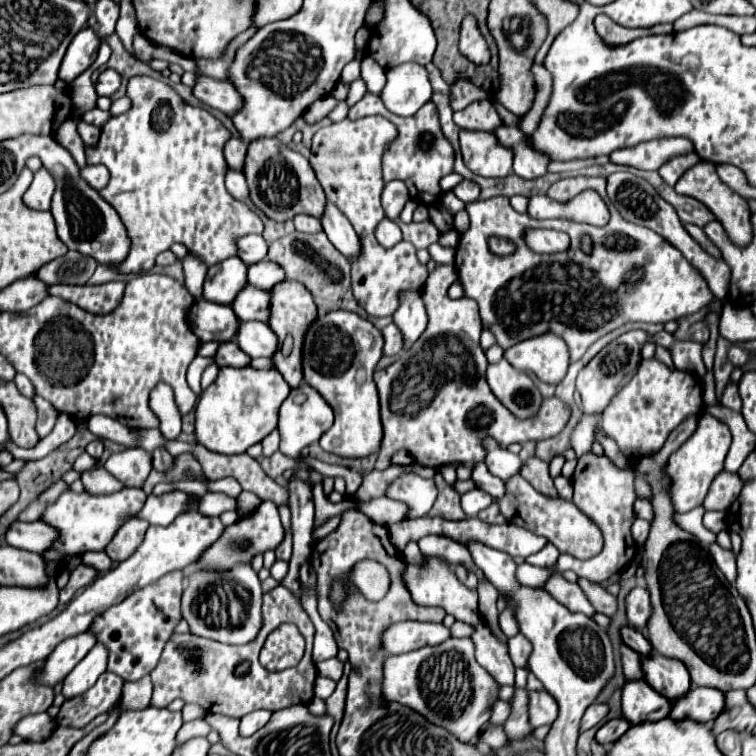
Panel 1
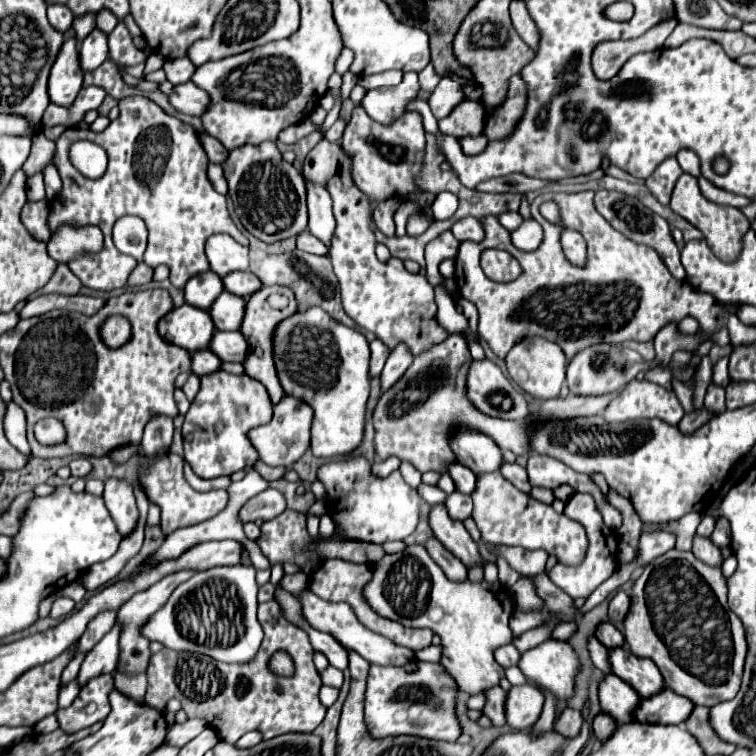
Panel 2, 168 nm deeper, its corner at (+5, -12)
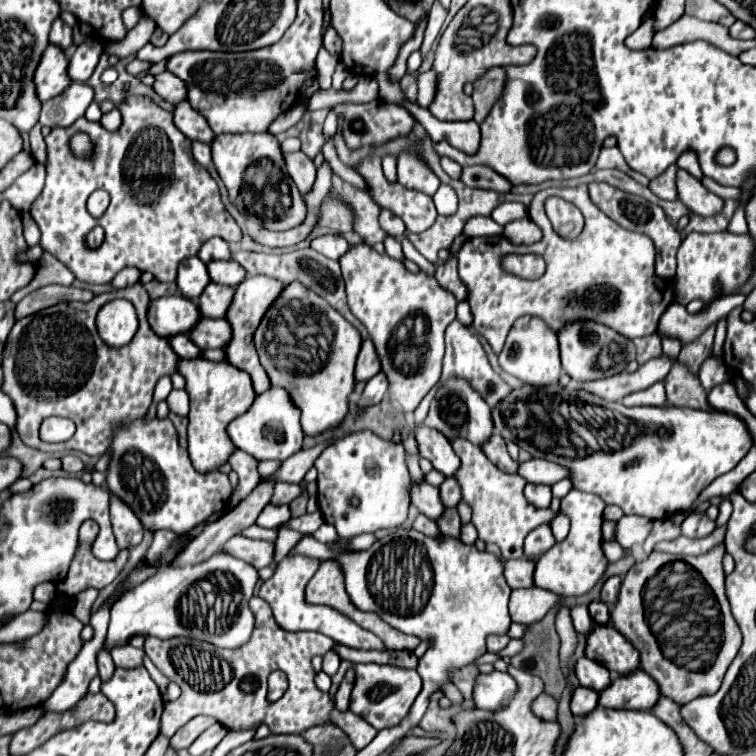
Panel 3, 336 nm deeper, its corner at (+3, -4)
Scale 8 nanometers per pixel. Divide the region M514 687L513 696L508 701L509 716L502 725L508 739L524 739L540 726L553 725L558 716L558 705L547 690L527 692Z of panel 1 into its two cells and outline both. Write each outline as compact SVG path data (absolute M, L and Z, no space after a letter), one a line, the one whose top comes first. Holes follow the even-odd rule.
M514 686L513 696L508 701L510 712L502 725L508 739L524 739L533 732L532 724L528 718L528 692L526 689Z
M547 690L528 692L528 718L532 729L553 725L558 716L558 705Z

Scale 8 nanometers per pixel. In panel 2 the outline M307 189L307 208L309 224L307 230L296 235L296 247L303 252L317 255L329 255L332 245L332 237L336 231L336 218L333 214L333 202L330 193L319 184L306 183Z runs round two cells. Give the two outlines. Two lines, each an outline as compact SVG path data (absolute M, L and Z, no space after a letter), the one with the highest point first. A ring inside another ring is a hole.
M306 183L306 189L309 215L307 230L330 249L337 225L330 193L319 184Z
M304 230L303 232L299 232L296 235L296 247L303 252L309 252L317 255L329 255L329 249L327 245L323 243L323 241L316 238L311 232L308 230Z

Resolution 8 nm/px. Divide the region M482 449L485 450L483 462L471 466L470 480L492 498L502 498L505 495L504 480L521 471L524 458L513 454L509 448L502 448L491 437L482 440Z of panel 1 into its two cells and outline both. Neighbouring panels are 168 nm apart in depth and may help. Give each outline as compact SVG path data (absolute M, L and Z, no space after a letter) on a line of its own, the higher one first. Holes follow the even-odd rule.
M485 437L482 440L482 449L485 450L483 462L487 469L500 480L507 480L521 471L523 456L513 454L509 448L502 448L493 438Z
M477 462L472 465L471 479L475 487L490 494L492 498L502 498L505 495L504 481L493 476L487 469L485 462Z

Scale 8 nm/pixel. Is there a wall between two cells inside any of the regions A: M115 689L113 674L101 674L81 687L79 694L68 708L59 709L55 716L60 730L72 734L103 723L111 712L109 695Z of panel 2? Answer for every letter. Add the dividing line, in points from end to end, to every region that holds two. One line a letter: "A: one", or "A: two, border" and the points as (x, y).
A: one

